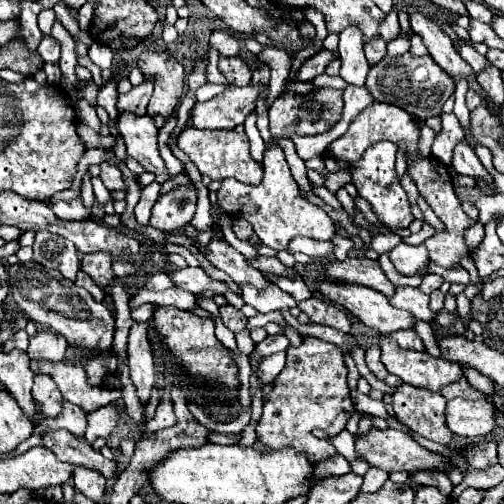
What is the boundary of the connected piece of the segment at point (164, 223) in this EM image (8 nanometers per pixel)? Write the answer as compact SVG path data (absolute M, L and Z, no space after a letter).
M176 187L158 197L152 207L150 226L160 231L178 231L188 225L196 211L196 187Z

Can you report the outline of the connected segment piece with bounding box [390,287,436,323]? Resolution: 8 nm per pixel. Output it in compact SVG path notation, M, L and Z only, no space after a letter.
M396 287L396 293L390 299L390 305L398 309L406 309L416 319L426 321L426 323L432 323L436 315L428 309L428 295L424 295L420 289L414 289L414 287Z

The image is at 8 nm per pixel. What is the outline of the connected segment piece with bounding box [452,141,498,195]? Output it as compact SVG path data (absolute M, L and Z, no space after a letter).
M466 141L456 145L454 157L452 157L452 167L460 175L470 175L478 181L484 181L488 185L488 189L480 189L482 195L496 195L498 193L498 189L494 187L492 175L486 171L486 167L480 163L480 159L476 157L476 153L472 151L472 147Z

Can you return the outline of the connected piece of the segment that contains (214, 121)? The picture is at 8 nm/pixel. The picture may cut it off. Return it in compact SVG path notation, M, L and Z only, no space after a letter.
M254 85L228 87L222 95L196 105L190 111L194 129L234 129L254 111L258 89Z

